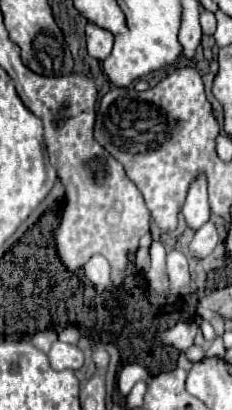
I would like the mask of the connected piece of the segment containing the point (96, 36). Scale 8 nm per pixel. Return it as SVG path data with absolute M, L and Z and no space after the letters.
M87 23L87 51L91 57L103 61L111 49L113 49L113 33L95 25L95 23Z

